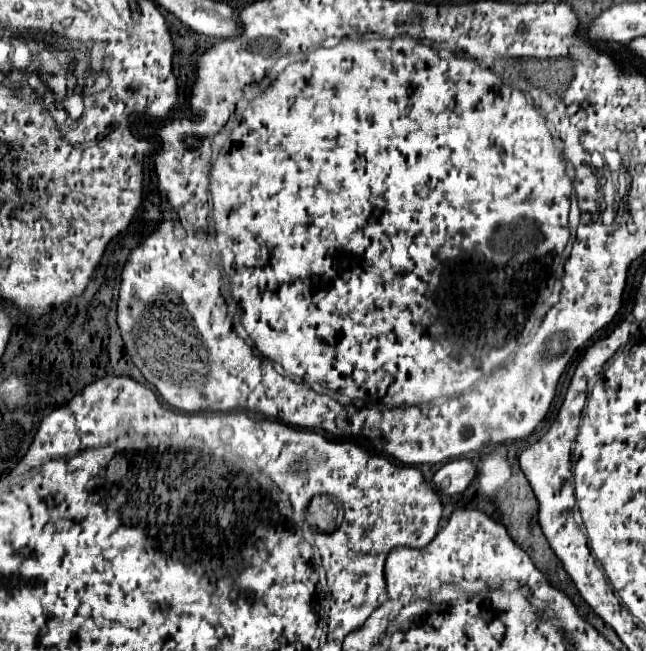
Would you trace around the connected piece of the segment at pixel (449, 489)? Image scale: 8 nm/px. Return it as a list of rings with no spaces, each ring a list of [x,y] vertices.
[[[456,458],[456,460],[446,462],[434,474],[434,486],[442,494],[454,496],[454,494],[464,492],[472,484],[472,480],[476,478],[476,474],[478,474],[478,470],[472,464],[472,460],[468,460],[468,458]]]

